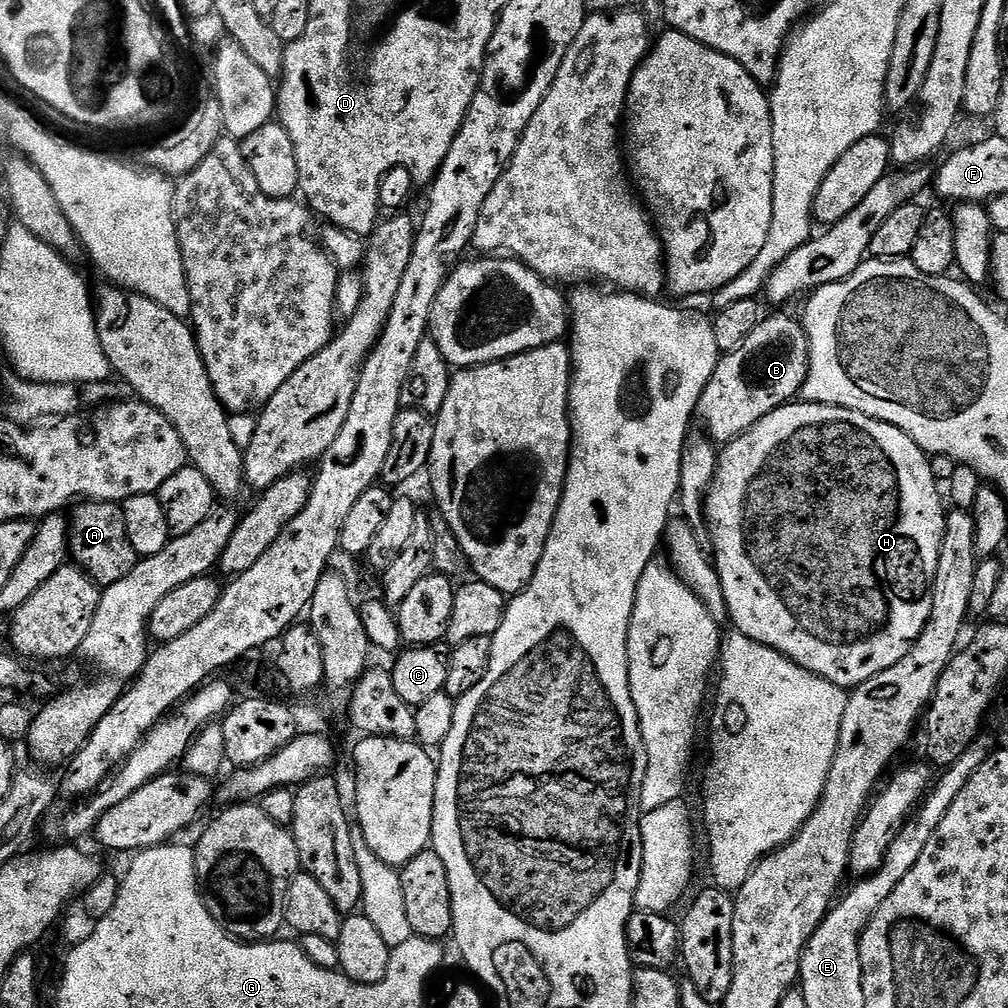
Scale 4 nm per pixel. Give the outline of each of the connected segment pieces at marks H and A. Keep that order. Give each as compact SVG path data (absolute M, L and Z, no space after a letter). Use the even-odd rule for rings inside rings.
M789 402L780 408L774 409L770 414L766 414L766 418L759 420L750 430L743 432L738 439L723 445L720 452L720 461L714 474L714 482L710 486L706 501L706 528L709 533L712 531L712 546L716 550L716 556L714 552L714 563L718 578L722 582L722 594L726 598L728 620L732 624L731 627L746 638L750 638L759 644L765 644L767 648L772 648L775 652L782 653L786 659L794 661L798 666L810 670L816 676L826 678L831 684L845 690L858 687L862 682L882 674L882 670L890 670L890 666L894 666L898 662L902 662L902 658L906 658L906 654L912 649L912 643L922 634L922 630L930 618L932 583L936 578L936 571L938 570L938 556L942 550L944 517L946 515L946 507L944 508L943 502L940 501L940 488L941 485L936 481L934 474L930 470L929 453L922 451L898 426L890 426L886 422L875 420L866 414L858 414L858 410L850 410L837 404Z
M84 500L77 503L68 521L68 551L71 559L88 573L88 577L101 589L114 582L122 582L137 562L134 546L126 534L124 510L119 503L110 500Z

